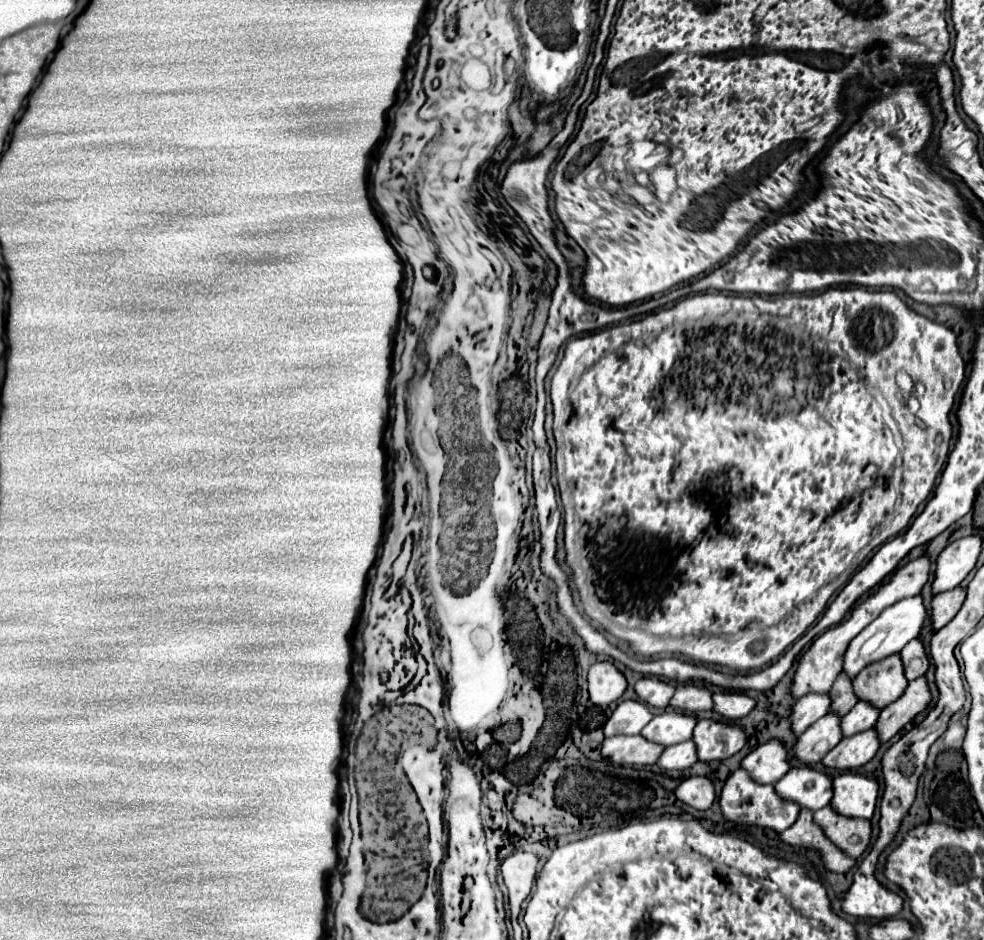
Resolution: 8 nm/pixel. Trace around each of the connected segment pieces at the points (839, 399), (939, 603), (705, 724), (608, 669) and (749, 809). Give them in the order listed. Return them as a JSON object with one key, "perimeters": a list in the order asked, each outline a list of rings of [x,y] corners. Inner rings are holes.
{"perimeters":[[[[855,285],[848,286],[848,288],[831,287],[829,290],[821,292],[821,294],[815,294],[815,296],[803,296],[803,294],[801,296],[788,296],[787,294],[775,294],[775,296],[739,294],[711,288],[711,290],[705,290],[705,292],[687,294],[687,296],[679,298],[679,300],[673,300],[673,302],[669,302],[665,306],[660,306],[649,314],[627,318],[627,320],[622,320],[620,323],[570,339],[567,342],[567,346],[565,346],[563,360],[561,360],[561,364],[559,364],[559,368],[557,368],[555,376],[553,376],[553,382],[551,382],[551,400],[553,400],[553,410],[555,410],[555,424],[553,424],[557,446],[555,465],[558,473],[558,486],[561,486],[561,498],[563,498],[567,564],[569,564],[569,568],[573,572],[575,586],[577,586],[577,590],[581,594],[581,604],[583,604],[585,614],[591,620],[599,622],[615,638],[629,642],[633,652],[641,654],[641,656],[655,656],[655,654],[671,656],[671,654],[677,654],[677,656],[683,656],[683,658],[693,660],[693,662],[723,664],[723,666],[735,668],[739,672],[747,672],[751,668],[765,666],[771,660],[779,658],[797,638],[801,638],[805,634],[805,630],[823,612],[823,608],[829,602],[829,598],[841,586],[847,584],[847,580],[851,578],[865,558],[877,546],[881,546],[885,540],[897,536],[899,532],[903,532],[907,528],[909,520],[917,512],[917,506],[931,494],[935,478],[939,476],[939,472],[941,472],[941,468],[943,468],[943,464],[947,460],[947,454],[949,454],[949,440],[951,440],[949,410],[953,406],[955,394],[959,392],[959,386],[963,384],[963,378],[965,378],[965,362],[963,362],[963,358],[959,354],[957,342],[955,342],[955,334],[947,326],[935,324],[935,322],[927,320],[925,316],[919,316],[917,312],[907,308],[907,304],[890,288],[872,289]],[[896,466],[903,468],[903,482],[901,482],[899,489],[893,486],[893,470]]],[[[957,586],[953,590],[947,592],[939,592],[935,594],[933,602],[931,602],[931,610],[933,610],[933,628],[939,630],[943,628],[947,622],[953,620],[953,616],[959,612],[959,608],[963,606],[967,592],[963,586]]],[[[703,718],[697,722],[693,740],[697,744],[699,760],[725,760],[739,752],[747,738],[745,730],[733,722]]],[[[613,660],[595,662],[589,670],[589,698],[599,708],[609,708],[627,690],[627,678]]],[[[743,768],[735,770],[723,790],[721,790],[721,810],[723,816],[735,824],[735,826],[765,826],[771,828],[775,832],[783,832],[787,828],[791,828],[791,824],[795,824],[801,808],[797,804],[791,804],[791,800],[783,800],[781,796],[775,796],[775,784],[755,784],[755,780],[751,780],[751,776],[747,776],[747,772],[743,772]]]]}

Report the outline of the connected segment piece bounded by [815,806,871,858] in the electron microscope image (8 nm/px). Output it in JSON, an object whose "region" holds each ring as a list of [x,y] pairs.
{"region":[[[825,806],[815,812],[815,822],[821,824],[825,834],[851,858],[859,858],[871,842],[871,820],[851,820],[849,816],[835,816]]]}

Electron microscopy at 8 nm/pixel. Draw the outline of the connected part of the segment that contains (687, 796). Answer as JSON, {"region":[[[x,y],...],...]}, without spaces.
{"region":[[[689,776],[677,788],[675,794],[685,804],[693,806],[695,810],[707,810],[717,798],[715,784],[707,776]]]}

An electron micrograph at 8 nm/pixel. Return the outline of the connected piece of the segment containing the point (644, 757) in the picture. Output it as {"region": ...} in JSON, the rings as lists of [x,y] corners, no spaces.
{"region":[[[613,736],[605,738],[601,754],[615,764],[641,768],[655,764],[663,754],[663,746],[651,744],[649,740],[643,740],[643,736]]]}

